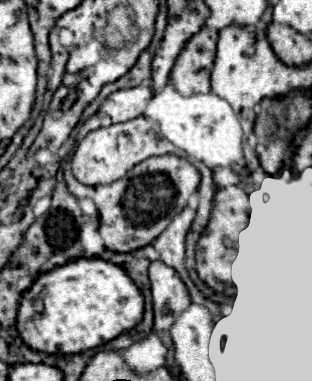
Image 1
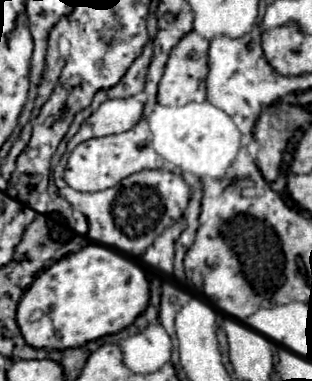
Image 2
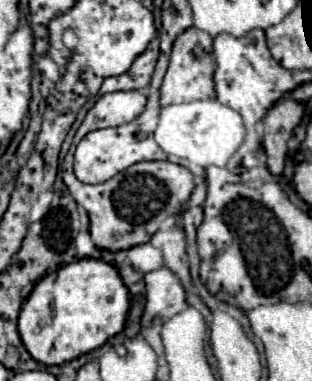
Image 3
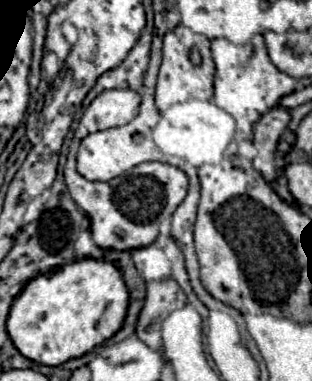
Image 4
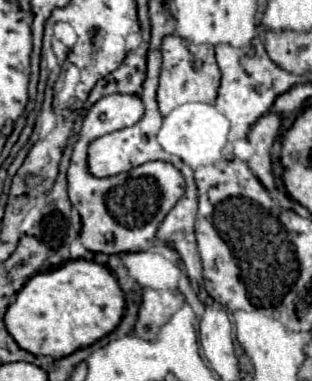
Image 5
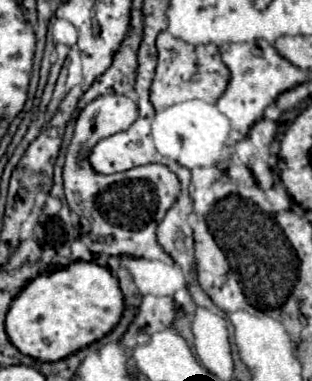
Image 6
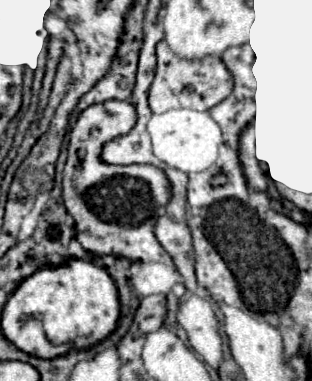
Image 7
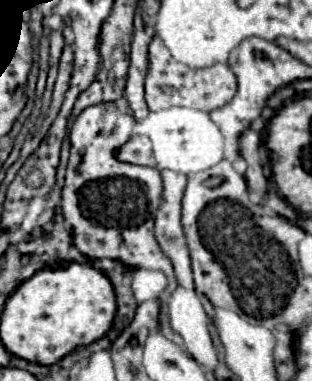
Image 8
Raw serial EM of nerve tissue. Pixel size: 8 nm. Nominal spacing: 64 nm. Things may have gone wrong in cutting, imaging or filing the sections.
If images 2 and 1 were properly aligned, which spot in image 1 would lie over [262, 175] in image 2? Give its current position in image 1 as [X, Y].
[262, 169]

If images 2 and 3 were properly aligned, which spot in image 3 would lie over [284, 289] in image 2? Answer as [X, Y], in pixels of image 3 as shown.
[288, 282]

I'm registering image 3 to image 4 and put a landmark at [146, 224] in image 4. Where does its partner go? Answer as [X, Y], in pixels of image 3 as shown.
[142, 224]

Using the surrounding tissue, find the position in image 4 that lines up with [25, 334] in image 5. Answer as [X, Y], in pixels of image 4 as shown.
[24, 341]

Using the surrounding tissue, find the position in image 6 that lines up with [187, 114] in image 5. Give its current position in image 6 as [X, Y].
[186, 110]

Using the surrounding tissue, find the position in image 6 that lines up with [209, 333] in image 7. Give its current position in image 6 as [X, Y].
[213, 342]

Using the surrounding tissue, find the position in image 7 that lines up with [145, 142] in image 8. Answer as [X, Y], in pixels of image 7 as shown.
[144, 142]

